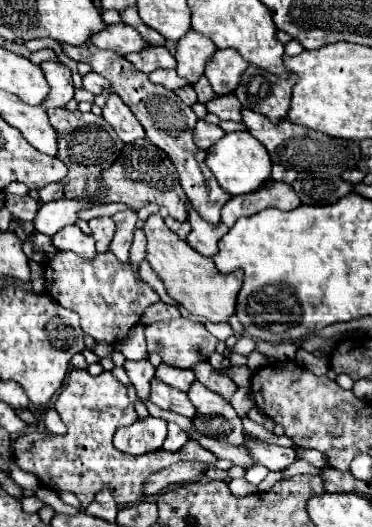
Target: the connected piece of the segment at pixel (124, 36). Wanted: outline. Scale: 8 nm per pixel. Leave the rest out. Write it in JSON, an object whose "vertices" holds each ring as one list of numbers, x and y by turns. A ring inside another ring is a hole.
{"vertices":[[128,24,106,26,104,30,92,34,90,42,96,44,96,48,106,48,106,50,112,50,120,56,126,56,130,52,140,52,142,48,148,46,148,42,144,42,140,38,140,34]]}

